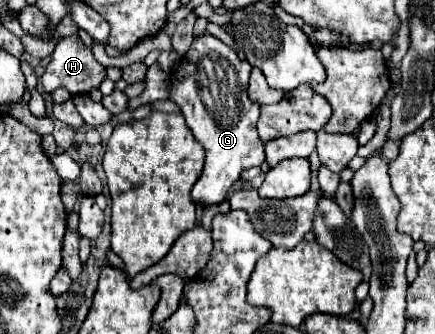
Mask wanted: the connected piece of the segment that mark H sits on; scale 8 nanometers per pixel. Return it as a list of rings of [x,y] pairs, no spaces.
[[[68,35],[68,37],[62,37],[50,57],[50,63],[46,65],[44,69],[44,75],[42,75],[42,85],[48,93],[52,93],[54,89],[58,87],[64,87],[68,89],[72,95],[86,95],[88,91],[92,89],[98,89],[100,87],[100,81],[106,77],[106,71],[104,67],[94,59],[92,55],[92,49],[88,45],[82,43],[82,39],[78,35]]]

